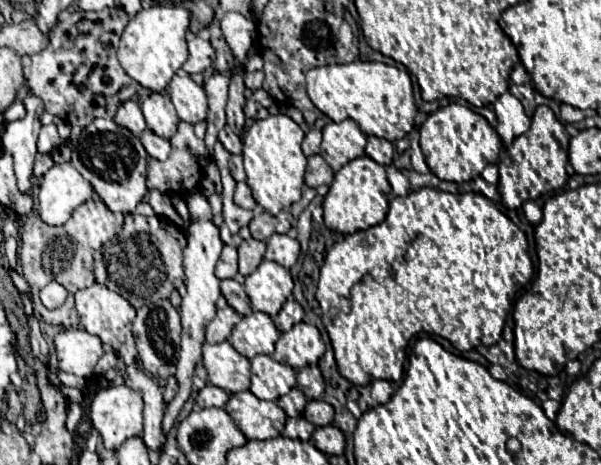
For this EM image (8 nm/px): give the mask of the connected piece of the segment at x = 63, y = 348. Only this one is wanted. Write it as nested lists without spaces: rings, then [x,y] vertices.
[[[68,329],[54,337],[60,369],[78,377],[90,377],[94,365],[104,355],[102,343],[96,335],[84,329]]]

